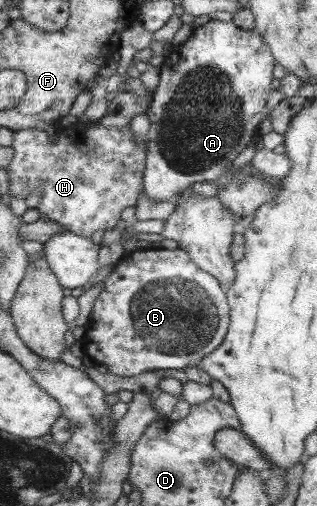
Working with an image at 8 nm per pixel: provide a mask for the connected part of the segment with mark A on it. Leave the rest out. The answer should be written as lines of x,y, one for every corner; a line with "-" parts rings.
210,20
166,55
159,68
159,80
148,104
148,132
144,142
146,165
142,185
146,196
164,202
179,196
199,182
214,181
229,168
234,157
250,145
260,120
266,116
266,96
270,92
275,57
254,32
238,30
232,22

